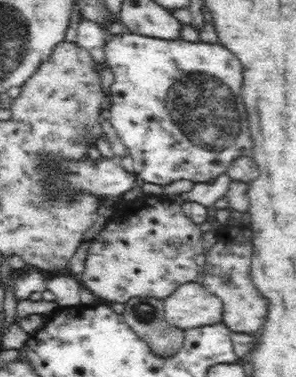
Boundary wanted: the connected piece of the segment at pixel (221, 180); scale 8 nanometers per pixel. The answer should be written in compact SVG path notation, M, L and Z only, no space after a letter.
M227 173L220 174L214 179L204 183L195 183L189 192L175 194L169 197L168 195L161 196L162 199L173 201L173 203L187 203L197 202L207 208L213 207L213 204L220 198L225 197L229 184L231 184L231 177Z

